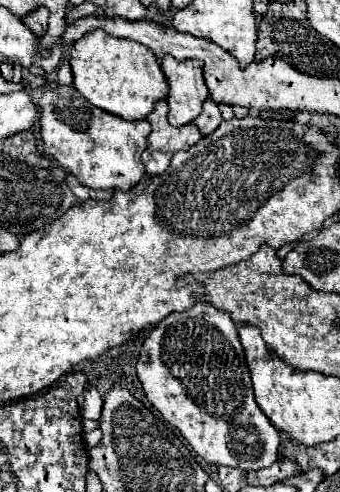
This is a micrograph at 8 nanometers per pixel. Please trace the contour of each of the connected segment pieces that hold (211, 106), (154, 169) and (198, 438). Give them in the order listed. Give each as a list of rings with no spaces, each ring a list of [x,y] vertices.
[[[211,98],[203,104],[203,112],[201,112],[201,116],[195,120],[195,124],[197,124],[197,128],[201,130],[203,136],[211,134],[211,132],[221,124],[221,112],[219,112],[217,104],[215,104]]]
[[[144,151],[142,155],[142,161],[147,170],[149,176],[155,176],[155,174],[163,174],[171,162],[171,154],[161,154],[161,152]]]
[[[197,302],[193,308],[181,314],[169,314],[143,342],[135,368],[151,404],[185,436],[185,440],[203,460],[241,470],[269,468],[277,460],[279,432],[255,402],[243,346],[237,336],[237,326],[229,314],[209,306],[209,302]]]

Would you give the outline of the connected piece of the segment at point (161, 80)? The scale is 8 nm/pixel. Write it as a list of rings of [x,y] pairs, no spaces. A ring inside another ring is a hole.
[[[93,30],[79,38],[71,50],[71,70],[75,88],[97,108],[125,120],[143,120],[153,110],[153,102],[169,94],[167,78],[155,54],[133,40],[113,38],[103,30]]]

